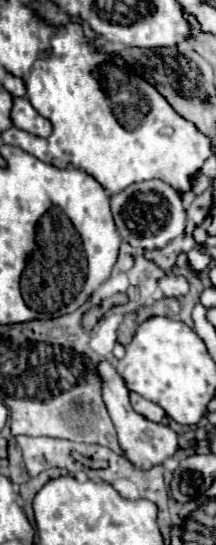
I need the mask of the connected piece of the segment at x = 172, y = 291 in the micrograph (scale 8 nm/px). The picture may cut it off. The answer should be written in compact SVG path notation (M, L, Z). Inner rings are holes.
M165 275L161 281L159 281L159 287L163 291L165 297L183 297L189 293L189 283L185 277L179 277L179 275Z

